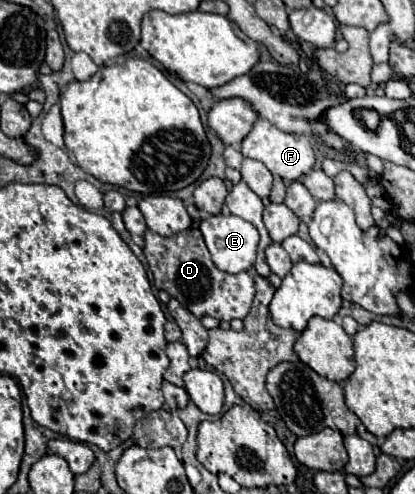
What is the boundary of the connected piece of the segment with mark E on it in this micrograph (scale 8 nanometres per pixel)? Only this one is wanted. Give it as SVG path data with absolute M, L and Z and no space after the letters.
M211 215L201 221L199 229L203 233L203 239L205 239L205 245L211 253L213 263L221 271L237 275L237 273L253 267L257 245L259 245L259 233L249 221L243 221L241 217L235 217L235 215Z

